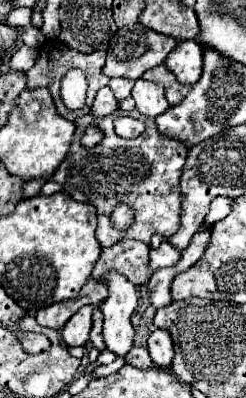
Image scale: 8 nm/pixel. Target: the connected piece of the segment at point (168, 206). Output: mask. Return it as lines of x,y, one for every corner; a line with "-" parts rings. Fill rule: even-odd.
121,112
125,116
133,116
145,122
145,132
137,138
121,138
115,134
113,128
113,114
105,118
97,118
93,114
87,114
83,118
75,120
75,138
71,144
71,150
67,158
61,162
57,172
53,174
53,180
63,186
63,190
79,200
87,202
97,208
97,232
95,238
101,246
113,246
115,242
123,238
133,238
143,244
149,244
151,236
161,234
165,240
169,240
179,230
179,216
181,216
181,190
179,190
179,176
185,166
187,158
187,146
181,146
175,138
159,134
153,118
147,118
133,112
-
95,124
103,132
103,142
99,142
93,148
85,148
81,144
81,138
85,130
-
119,204
127,204
133,208
135,216
129,228
119,230
111,222
111,214

